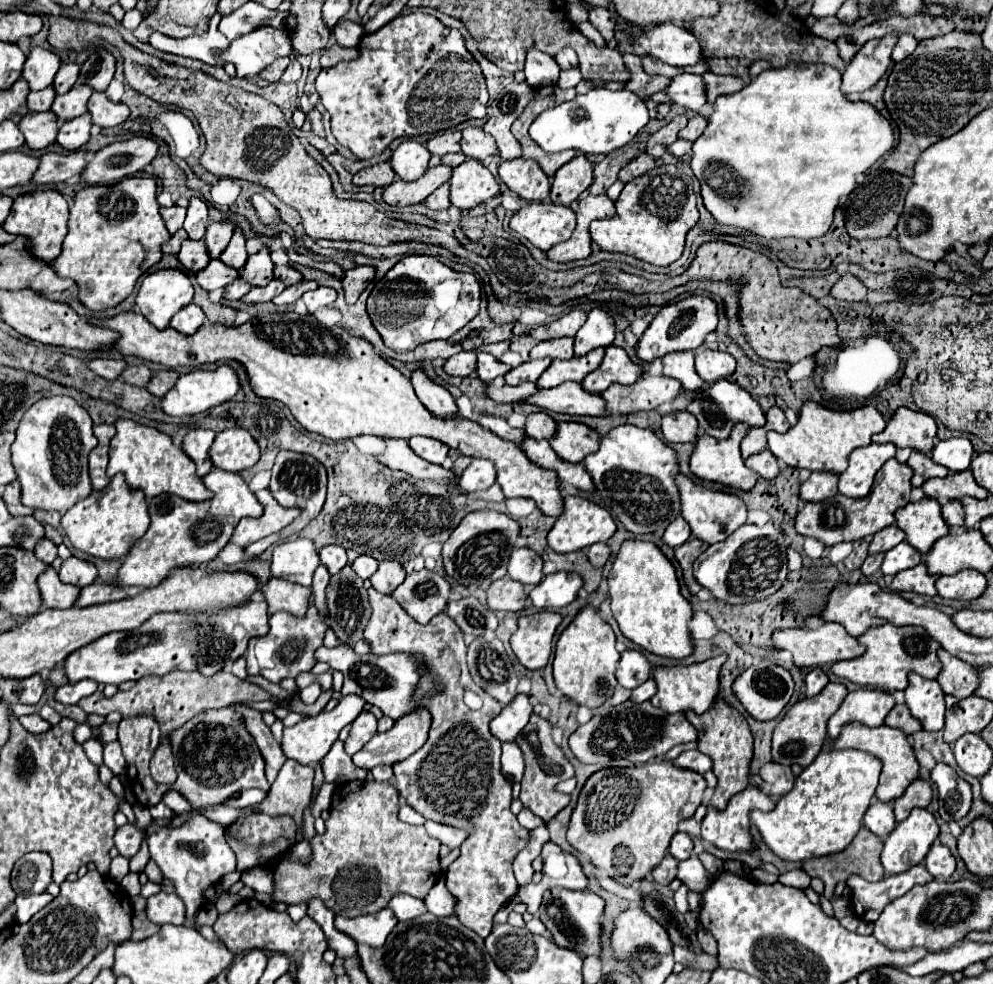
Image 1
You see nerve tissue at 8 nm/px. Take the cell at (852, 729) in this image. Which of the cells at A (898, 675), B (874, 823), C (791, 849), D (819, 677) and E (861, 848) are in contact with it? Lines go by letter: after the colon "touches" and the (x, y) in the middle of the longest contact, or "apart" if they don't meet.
A: apart
B: touches (884, 801)
C: touches (868, 753)
D: apart
E: apart

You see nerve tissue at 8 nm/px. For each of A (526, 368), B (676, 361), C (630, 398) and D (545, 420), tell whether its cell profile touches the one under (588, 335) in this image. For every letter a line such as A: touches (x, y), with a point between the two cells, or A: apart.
A: apart
B: apart
C: apart
D: apart

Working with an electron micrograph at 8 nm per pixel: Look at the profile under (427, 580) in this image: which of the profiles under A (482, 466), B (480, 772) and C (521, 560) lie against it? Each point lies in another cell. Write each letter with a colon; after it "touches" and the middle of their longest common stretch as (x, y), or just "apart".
A: apart
B: touches (412, 616)
C: apart

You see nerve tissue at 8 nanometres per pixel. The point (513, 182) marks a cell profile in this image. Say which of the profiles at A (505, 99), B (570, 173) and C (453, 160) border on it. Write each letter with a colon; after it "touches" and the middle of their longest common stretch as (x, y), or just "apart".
A: touches (511, 159)
B: touches (549, 188)
C: apart

